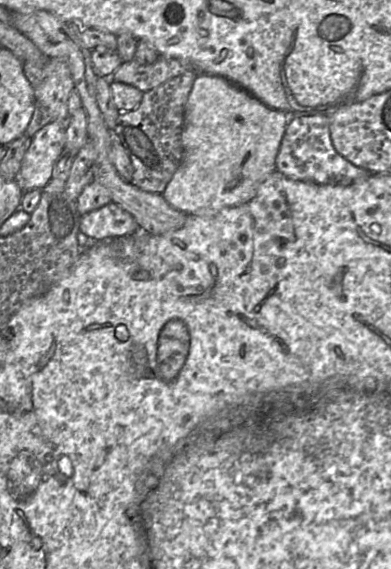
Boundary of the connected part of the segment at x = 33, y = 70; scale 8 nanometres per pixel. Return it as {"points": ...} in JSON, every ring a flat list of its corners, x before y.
{"points":[[48,58,44,65,26,61,23,70,34,91,34,112,25,131,32,138,48,123,69,119,68,98,74,81,68,64]]}

